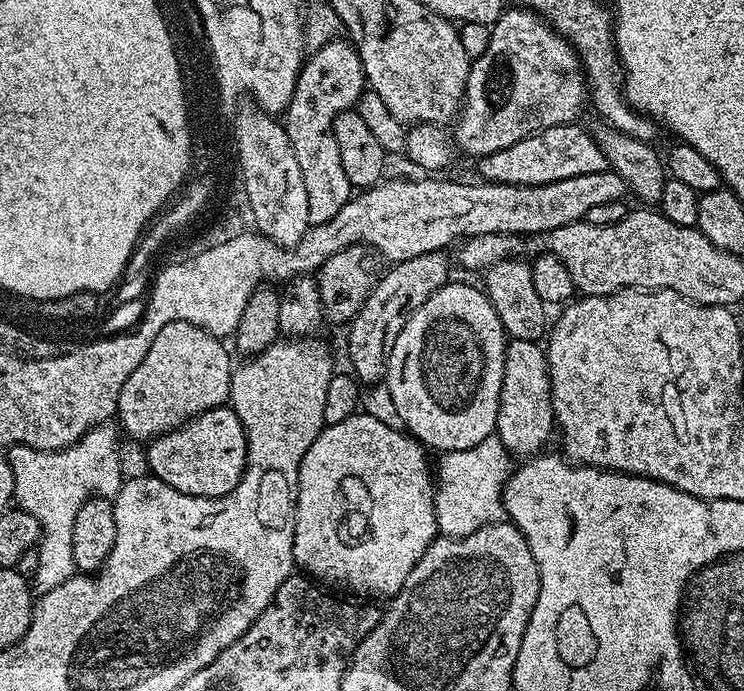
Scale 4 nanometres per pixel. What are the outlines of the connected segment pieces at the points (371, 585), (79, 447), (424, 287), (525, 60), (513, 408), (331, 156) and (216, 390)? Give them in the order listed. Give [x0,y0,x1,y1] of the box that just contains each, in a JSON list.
[[295,414,438,602],[6,423,126,593],[347,250,450,386],[454,6,590,158],[495,339,554,458],[282,38,366,225],[118,322,234,442]]

